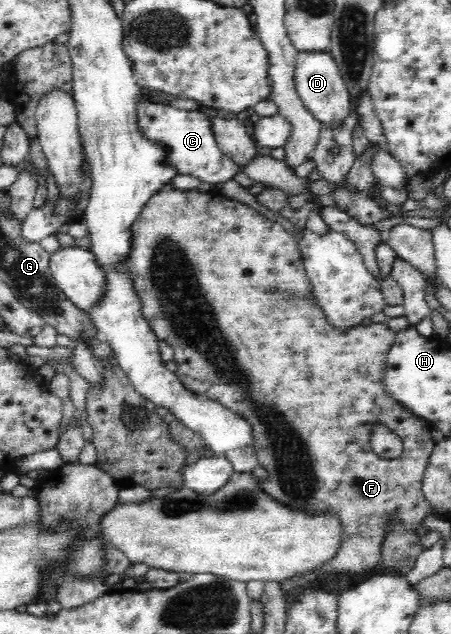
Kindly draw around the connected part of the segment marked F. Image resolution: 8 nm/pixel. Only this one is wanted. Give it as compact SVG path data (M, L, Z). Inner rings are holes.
M171 181L163 184L155 194L151 194L146 205L143 206L139 216L131 224L131 251L127 254L127 260L121 262L123 273L129 275L133 283L135 293L139 297L142 306L142 315L147 319L151 329L158 340L164 340L173 347L174 360L178 370L176 374L179 380L187 387L187 390L196 395L218 402L225 408L247 420L252 428L252 438L257 451L258 464L263 466L269 477L259 480L257 486L265 491L275 501L285 506L291 506L292 510L307 511L307 514L335 514L344 528L342 544L338 554L331 561L319 564L315 570L309 573L296 575L287 581L278 583L282 591L283 599L289 594L297 592L301 586L324 580L331 576L356 576L367 573L370 575L378 563L383 562L383 542L387 538L387 532L393 524L400 524L402 528L415 532L423 526L425 518L435 514L432 506L427 502L422 489L422 478L426 471L429 457L435 448L431 431L433 428L422 418L414 416L400 402L384 392L382 386L383 366L386 366L386 354L396 334L385 324L372 323L368 326L357 325L351 329L334 328L328 324L325 314L316 304L314 296L310 296L311 286L306 278L306 269L303 259L300 257L299 245L291 239L291 236L281 227L281 224L263 217L255 209L241 201L224 196L218 190L201 193L199 189L186 192L173 186ZM377 425L385 425L387 429L395 433L403 441L401 456L397 458L381 458L375 454L370 445L372 430Z

